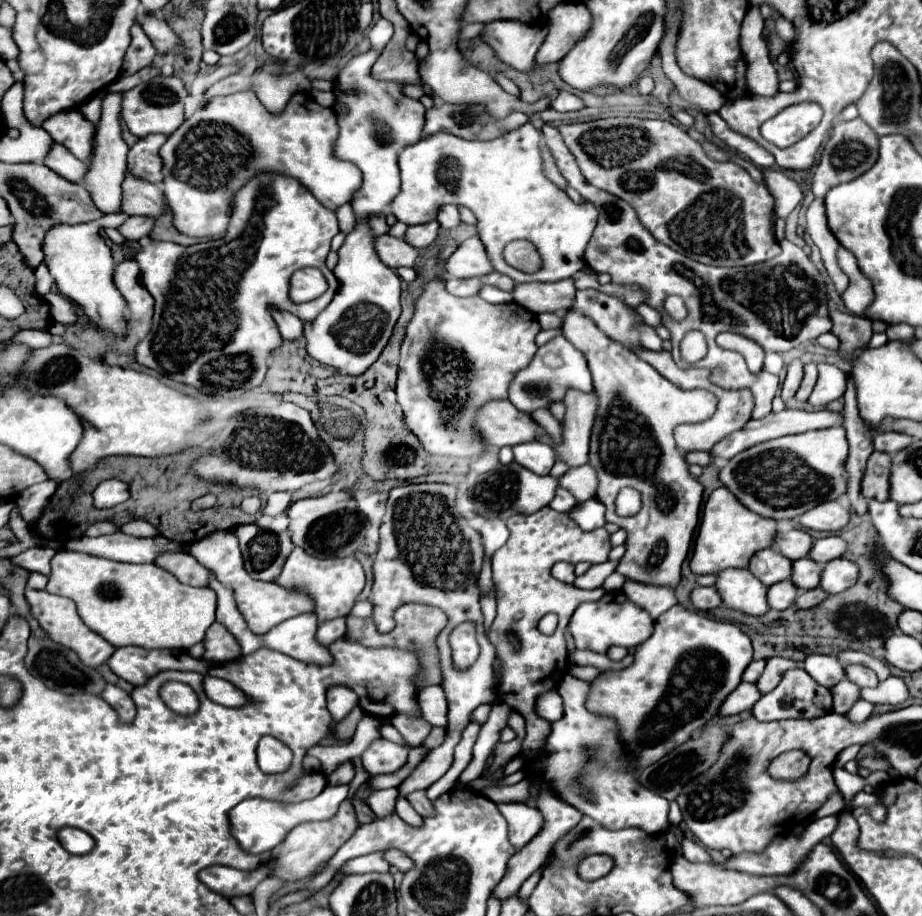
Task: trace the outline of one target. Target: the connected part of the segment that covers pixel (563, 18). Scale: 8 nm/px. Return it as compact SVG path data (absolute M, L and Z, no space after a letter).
M562 2L554 6L548 14L548 20L548 36L536 54L538 66L559 61L592 26L588 8L574 2Z

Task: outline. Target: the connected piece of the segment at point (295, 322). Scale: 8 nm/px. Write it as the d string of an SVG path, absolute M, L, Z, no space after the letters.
M270 310L274 320L278 322L278 330L286 340L298 340L302 336L302 320L294 318L294 314L288 314L286 310Z

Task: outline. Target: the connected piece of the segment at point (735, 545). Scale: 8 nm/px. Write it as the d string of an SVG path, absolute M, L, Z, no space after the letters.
M724 486L714 490L708 502L704 504L704 516L694 544L694 554L690 560L692 572L702 576L702 574L718 574L726 568L748 568L750 558L758 550L774 546L776 524L778 522L774 518L760 518L758 514L752 514L752 510L740 504L736 496Z

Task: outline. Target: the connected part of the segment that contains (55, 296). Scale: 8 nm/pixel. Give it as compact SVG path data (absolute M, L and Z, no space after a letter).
M48 292L44 298L50 304L50 315L55 322L78 324L78 312L76 312L74 302L70 302L68 298L59 292Z

